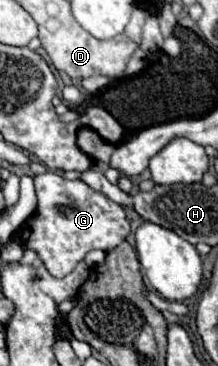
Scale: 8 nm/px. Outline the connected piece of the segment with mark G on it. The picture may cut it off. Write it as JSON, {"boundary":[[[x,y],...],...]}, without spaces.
{"boundary":[[[47,171],[43,175],[35,177],[35,189],[37,189],[37,199],[39,199],[37,211],[19,227],[17,239],[23,249],[31,249],[39,255],[39,259],[45,263],[47,271],[53,277],[65,277],[67,273],[71,273],[75,269],[75,265],[79,261],[83,261],[91,249],[103,249],[103,251],[113,249],[129,235],[129,221],[125,217],[123,207],[117,205],[115,201],[111,201],[107,195],[93,191],[79,179],[67,181],[61,175]]]}

